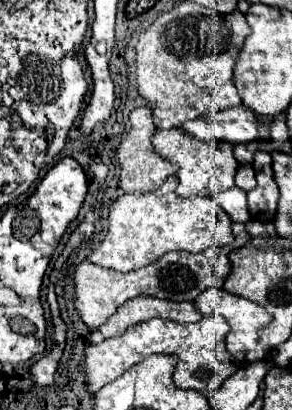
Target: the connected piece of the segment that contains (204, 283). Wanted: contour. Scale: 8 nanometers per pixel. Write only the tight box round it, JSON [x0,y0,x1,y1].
[75,247,231,329]

